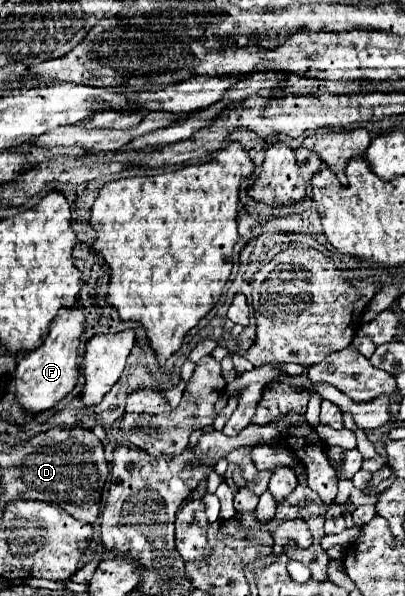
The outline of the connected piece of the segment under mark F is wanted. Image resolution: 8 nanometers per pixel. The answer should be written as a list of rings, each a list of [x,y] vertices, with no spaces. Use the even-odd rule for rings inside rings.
[[[79,305],[63,307],[49,327],[49,335],[41,343],[41,347],[27,351],[17,363],[17,399],[21,407],[29,413],[39,413],[51,409],[57,401],[61,401],[77,383],[79,377],[79,339],[85,329],[85,313]]]

